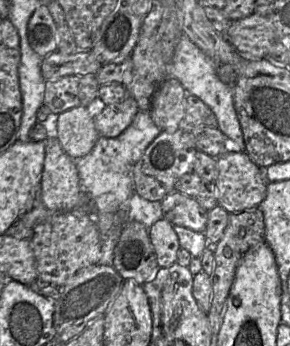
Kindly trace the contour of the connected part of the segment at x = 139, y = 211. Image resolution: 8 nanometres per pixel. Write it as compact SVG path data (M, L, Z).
M138 110L132 123L120 135L114 138L99 136L87 155L73 159L84 193L89 196L91 207L95 208L101 241L100 265L113 265L114 248L127 220L139 221L148 228L164 218L161 202L143 199L134 192L133 186L134 165L160 133L149 111Z

